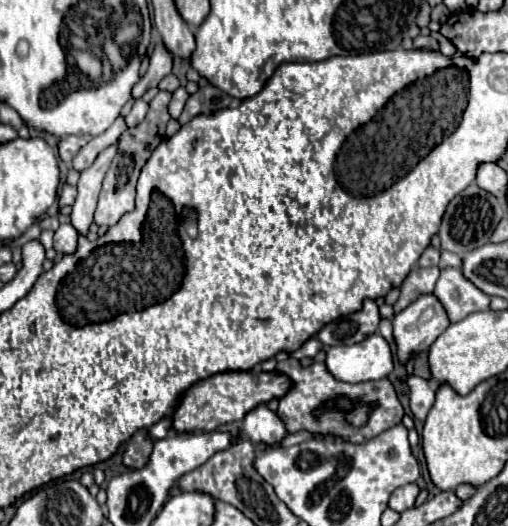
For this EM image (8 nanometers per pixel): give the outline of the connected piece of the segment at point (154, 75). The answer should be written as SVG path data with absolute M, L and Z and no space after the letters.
M159 41L159 43L155 45L155 51L153 51L151 59L149 59L149 69L147 69L145 77L139 79L139 83L133 87L133 97L139 99L139 97L145 93L145 89L157 87L159 81L161 81L165 75L171 73L171 69L173 69L173 55L171 55L171 51L167 51L167 47Z

